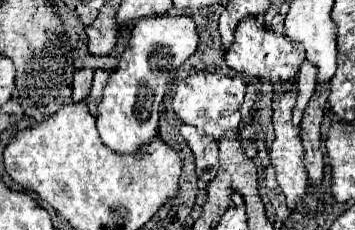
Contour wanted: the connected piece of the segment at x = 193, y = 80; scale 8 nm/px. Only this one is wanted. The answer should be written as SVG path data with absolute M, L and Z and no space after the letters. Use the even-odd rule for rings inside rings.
M196 73L196 75L190 75L178 83L172 107L180 121L194 125L200 133L210 135L212 139L218 141L226 131L238 131L244 89L246 89L246 85L240 77Z

